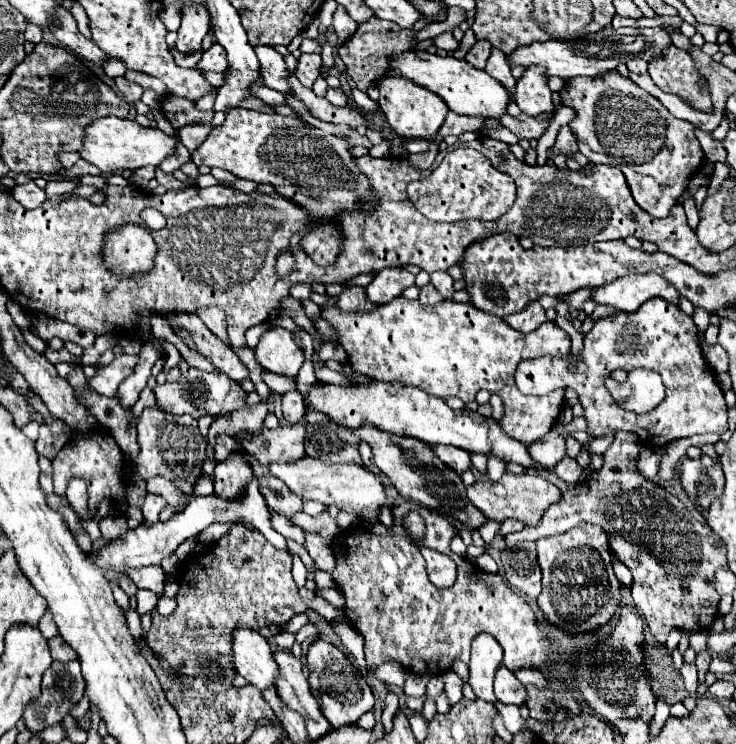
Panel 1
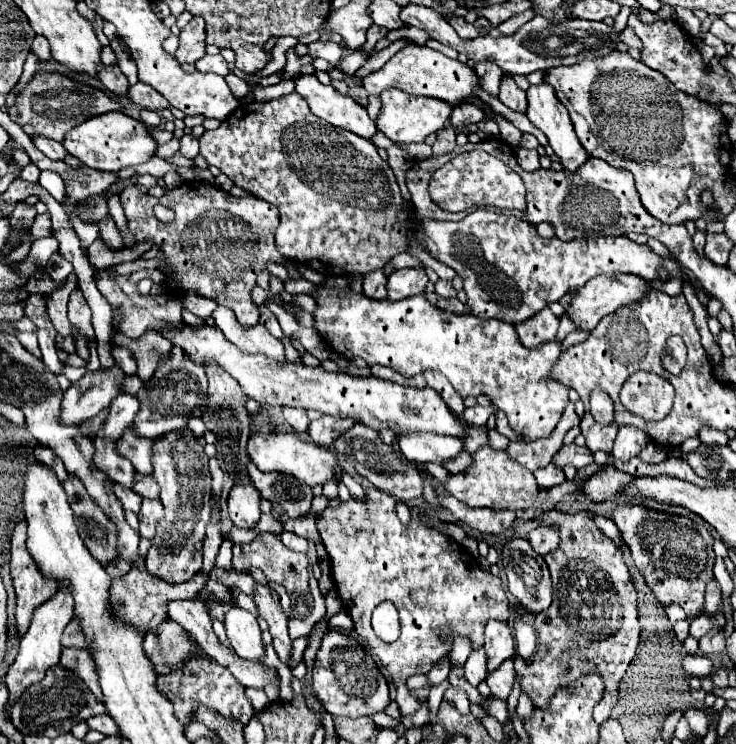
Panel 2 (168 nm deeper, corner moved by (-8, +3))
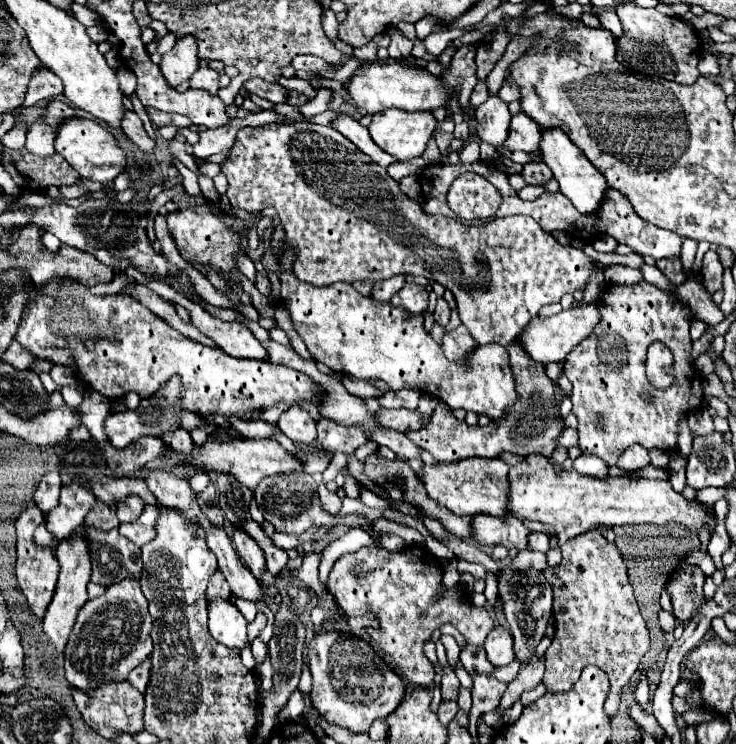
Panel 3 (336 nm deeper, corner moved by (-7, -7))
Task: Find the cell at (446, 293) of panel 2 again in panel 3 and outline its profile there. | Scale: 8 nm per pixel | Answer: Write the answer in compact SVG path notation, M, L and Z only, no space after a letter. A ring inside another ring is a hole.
M438 298L438 306L434 310L434 320L440 326L446 326L448 320L450 320L450 308L448 308L448 304L446 304L444 298Z

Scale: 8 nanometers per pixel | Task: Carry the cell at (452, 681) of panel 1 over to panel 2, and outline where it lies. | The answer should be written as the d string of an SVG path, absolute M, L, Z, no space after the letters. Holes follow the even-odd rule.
M483 648L477 650L477 652L471 652L471 656L467 658L463 670L465 670L465 680L467 680L471 686L477 686L479 682L485 680L485 672L487 672L487 656L485 656Z

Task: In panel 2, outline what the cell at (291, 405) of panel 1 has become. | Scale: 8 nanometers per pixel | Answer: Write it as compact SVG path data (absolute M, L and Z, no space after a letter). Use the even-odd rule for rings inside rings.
M287 406L287 408L283 408L283 414L285 414L287 424L289 424L295 432L299 432L299 434L307 432L310 420L305 410L297 410L297 408L289 408L289 406Z

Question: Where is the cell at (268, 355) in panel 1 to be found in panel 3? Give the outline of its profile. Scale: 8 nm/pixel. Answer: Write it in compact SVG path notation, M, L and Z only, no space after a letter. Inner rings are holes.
M180 294L176 298L176 304L182 304L190 314L190 322L202 334L212 338L228 356L248 358L248 360L266 360L266 350L244 324L224 322L220 318L214 318L200 304L196 304Z

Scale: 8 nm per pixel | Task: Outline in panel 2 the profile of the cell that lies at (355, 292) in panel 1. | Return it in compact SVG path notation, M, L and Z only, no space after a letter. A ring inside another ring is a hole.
M373 270L365 274L363 276L363 294L373 300L385 300L387 298L385 282L387 282L387 276L383 274L383 270Z

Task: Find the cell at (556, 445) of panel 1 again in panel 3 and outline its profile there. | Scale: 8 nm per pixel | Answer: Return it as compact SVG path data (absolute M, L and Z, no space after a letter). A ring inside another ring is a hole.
M586 454L578 456L574 460L574 468L580 474L588 474L588 476L594 476L594 478L606 478L608 476L608 464L604 464L596 456L586 456Z

